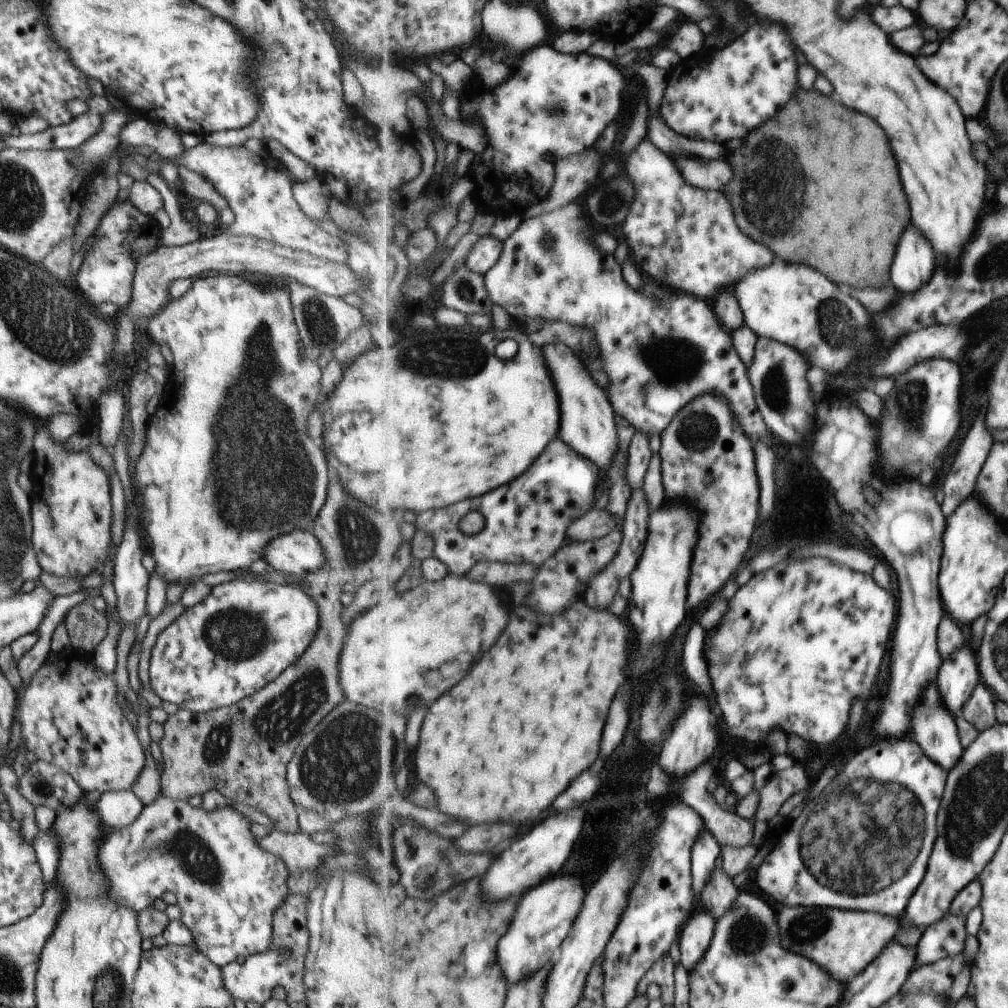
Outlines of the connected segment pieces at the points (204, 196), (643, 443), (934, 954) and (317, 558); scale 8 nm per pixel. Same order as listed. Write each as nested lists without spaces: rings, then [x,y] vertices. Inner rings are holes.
[[[177,165],[178,178],[182,182],[182,190],[187,196],[201,203],[209,203],[217,213],[228,204],[225,198],[221,196],[200,174],[191,172],[187,168]]]
[[[637,431],[632,436],[628,451],[628,481],[632,490],[642,488],[645,475],[647,474],[652,453],[649,448],[648,434]]]
[[[949,912],[939,922],[923,930],[917,944],[916,968],[961,955],[967,940],[967,921],[967,917],[955,916]]]
[[[311,529],[272,538],[263,548],[261,558],[273,571],[311,574],[324,563],[320,542],[309,532]]]

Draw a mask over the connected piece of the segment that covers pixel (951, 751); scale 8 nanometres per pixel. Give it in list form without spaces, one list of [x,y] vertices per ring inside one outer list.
[[[931,681],[925,687],[920,703],[912,712],[911,734],[934,761],[937,761],[943,768],[949,768],[949,771],[957,764],[963,754],[965,748],[960,739],[956,716],[949,710],[949,707],[942,699],[940,686],[936,681]]]

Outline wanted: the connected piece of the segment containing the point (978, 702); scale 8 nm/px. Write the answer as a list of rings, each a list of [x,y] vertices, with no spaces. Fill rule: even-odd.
[[[979,683],[972,697],[962,706],[963,716],[981,733],[999,724],[996,717],[997,697],[985,683]]]

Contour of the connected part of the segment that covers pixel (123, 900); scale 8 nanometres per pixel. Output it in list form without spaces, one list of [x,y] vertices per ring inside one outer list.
[[[162,794],[157,797],[151,804],[145,805],[139,816],[129,824],[120,829],[106,830],[103,838],[100,840],[99,864],[101,870],[105,872],[105,876],[109,876],[111,892],[113,898],[122,905],[127,905],[132,908],[136,914],[142,911],[145,907],[152,906],[153,900],[159,897],[163,892],[171,892],[175,896],[176,905],[180,908],[180,921],[190,930],[192,934],[192,944],[210,963],[213,963],[219,968],[225,966],[227,963],[235,961],[237,956],[248,956],[271,950],[272,948],[272,914],[277,907],[281,906],[287,895],[289,895],[288,888],[286,887],[286,878],[288,872],[282,860],[273,856],[270,852],[261,849],[253,833],[250,831],[250,821],[242,816],[238,811],[231,808],[230,805],[220,806],[213,810],[206,811],[203,807],[193,807],[189,805],[188,801],[171,800],[164,797]]]

